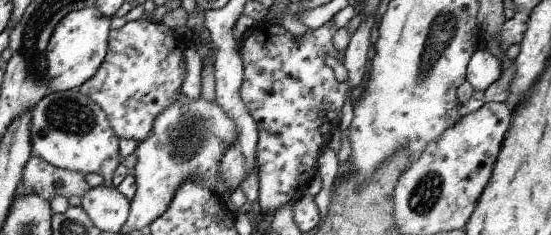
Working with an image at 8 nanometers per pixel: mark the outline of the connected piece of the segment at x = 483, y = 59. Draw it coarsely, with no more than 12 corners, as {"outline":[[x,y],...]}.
{"outline":[[487,48],[477,50],[466,80],[487,91],[502,74],[502,62]]}

